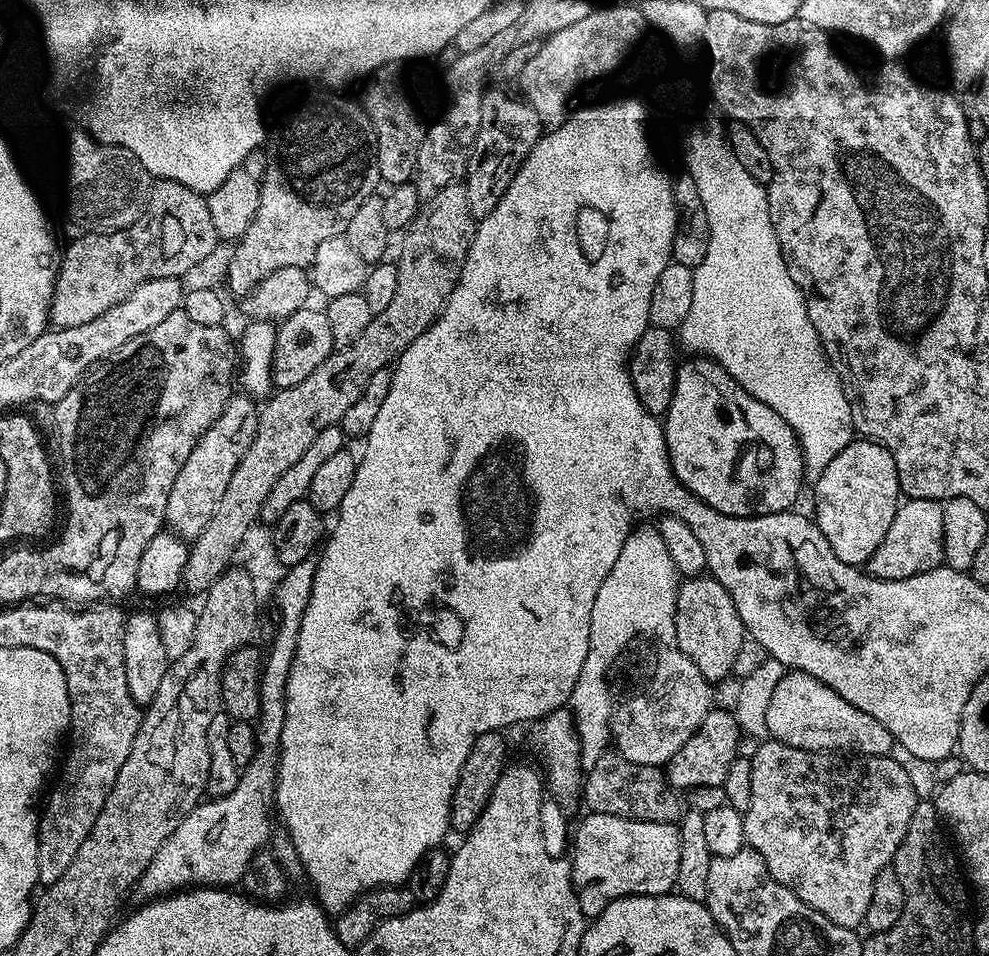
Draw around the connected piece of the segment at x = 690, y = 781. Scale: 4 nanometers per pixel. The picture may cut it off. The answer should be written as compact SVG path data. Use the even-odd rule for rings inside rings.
M720 706L713 707L706 718L702 718L702 726L698 726L686 746L682 746L678 754L667 757L666 775L669 784L676 790L724 785L730 762L734 762L741 751L740 740L742 741L742 733L735 715L731 711L723 712Z

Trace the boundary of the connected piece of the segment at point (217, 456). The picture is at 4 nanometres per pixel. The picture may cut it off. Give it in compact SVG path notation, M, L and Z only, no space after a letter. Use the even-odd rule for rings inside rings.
M233 394L229 398L222 414L218 414L206 434L202 434L194 450L190 450L190 458L186 458L182 470L178 470L178 478L174 478L174 486L170 486L164 515L167 531L185 542L191 542L202 534L202 530L206 530L206 522L214 518L214 510L218 510L218 502L222 502L230 477L242 462L242 454L246 454L246 450L250 450L250 442L254 442L259 417L260 408L253 397Z

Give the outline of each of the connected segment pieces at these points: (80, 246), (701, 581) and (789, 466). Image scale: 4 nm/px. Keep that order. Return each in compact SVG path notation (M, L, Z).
M157 179L151 185L148 201L140 217L125 228L116 231L89 231L71 241L73 243L59 257L56 270L56 285L52 295L52 305L48 311L53 329L82 326L82 322L90 322L110 306L122 302L138 286L158 278L184 278L191 268L196 268L218 245L218 237L212 219L210 206L201 193L190 190L190 186L182 186L173 180Z
M711 574L687 577L677 590L677 608L674 610L675 647L680 649L702 674L713 682L732 676L734 657L746 638L742 618L734 610L734 598Z
M707 358L688 359L692 360L686 361L685 364L683 361L677 367L676 381L674 382L674 390L670 398L670 406L662 417L664 437L666 438L666 446L668 447L668 457L672 463L674 474L678 478L678 482L682 486L686 486L686 490L691 492L693 496L696 496L702 502L706 502L706 506L714 506L714 510L718 510L727 516L751 516L753 514L769 516L770 514L789 511L795 505L792 503L799 498L800 487L804 484L804 476L806 477L804 451L800 449L800 439L796 437L794 430L780 415L774 410L770 410L770 406L766 406L761 400L750 395L718 361Z

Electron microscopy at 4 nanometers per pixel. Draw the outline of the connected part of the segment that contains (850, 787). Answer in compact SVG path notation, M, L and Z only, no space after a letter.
M771 738L755 745L756 753L751 753L752 769L750 770L750 810L744 812L744 839L747 847L759 852L766 862L768 873L782 886L786 886L806 906L818 910L830 922L838 926L846 926L853 930L859 929L866 918L866 910L870 906L870 893L874 890L874 878L883 868L891 865L894 854L906 838L906 826L910 826L910 818L914 815L914 806L918 799L916 788L912 785L912 776L899 764L892 760L891 755L886 756L857 756L855 754L841 754L835 752L811 752L794 746L786 746L781 740Z

